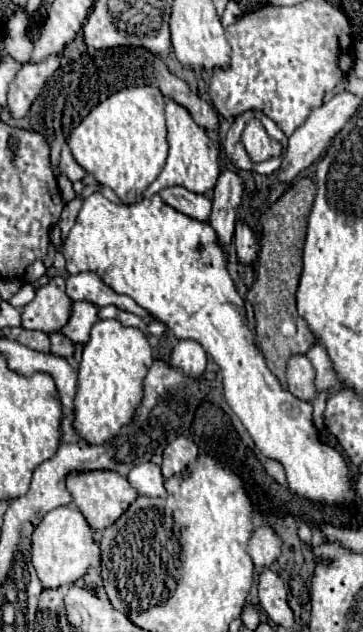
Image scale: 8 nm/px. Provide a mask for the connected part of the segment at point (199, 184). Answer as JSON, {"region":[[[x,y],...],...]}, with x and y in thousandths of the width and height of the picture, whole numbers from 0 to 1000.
{"region":[[[474,157],[457,160],[457,201],[463,201],[463,229],[468,229],[463,255],[457,255],[446,274],[391,305],[380,318],[416,312],[419,305],[435,305],[452,296],[474,296],[474,293],[512,296],[529,305],[567,305],[595,293],[595,283],[606,277],[606,264],[601,264],[606,233],[595,226],[584,226],[579,217],[567,214],[567,207],[529,191],[523,179],[507,169],[496,169],[490,163],[479,163]]]}

